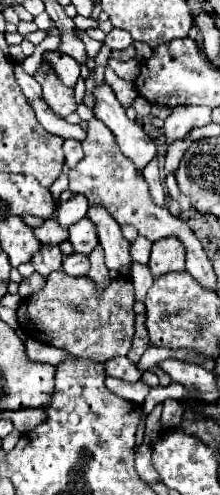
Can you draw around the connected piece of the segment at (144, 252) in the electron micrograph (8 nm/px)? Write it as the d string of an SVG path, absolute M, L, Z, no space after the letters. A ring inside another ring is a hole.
M138 236L132 243L130 248L130 254L132 262L141 263L147 265L151 253L152 242L148 241L145 237Z

